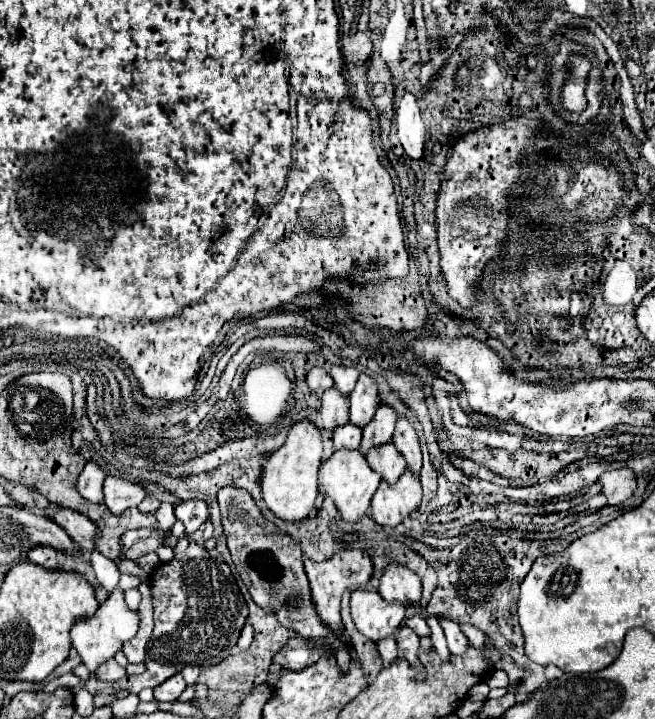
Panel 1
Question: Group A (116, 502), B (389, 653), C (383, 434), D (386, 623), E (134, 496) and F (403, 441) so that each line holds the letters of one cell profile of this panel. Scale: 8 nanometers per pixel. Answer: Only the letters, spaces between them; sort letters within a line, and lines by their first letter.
A E
B
C
D
F

